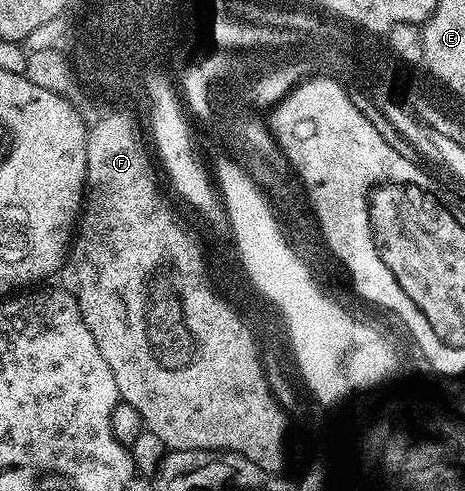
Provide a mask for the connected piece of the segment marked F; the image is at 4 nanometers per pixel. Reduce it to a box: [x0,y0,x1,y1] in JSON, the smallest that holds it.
[61,113,289,475]

